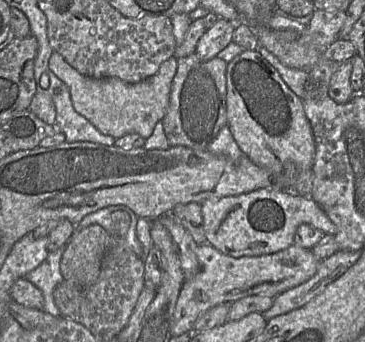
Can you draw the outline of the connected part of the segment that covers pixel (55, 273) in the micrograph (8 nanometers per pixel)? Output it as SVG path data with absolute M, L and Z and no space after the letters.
M63 245L59 249L49 252L47 258L37 268L24 277L42 292L44 297L42 310L53 316L61 316L54 302L53 292L63 280L60 262L65 248L66 245Z

